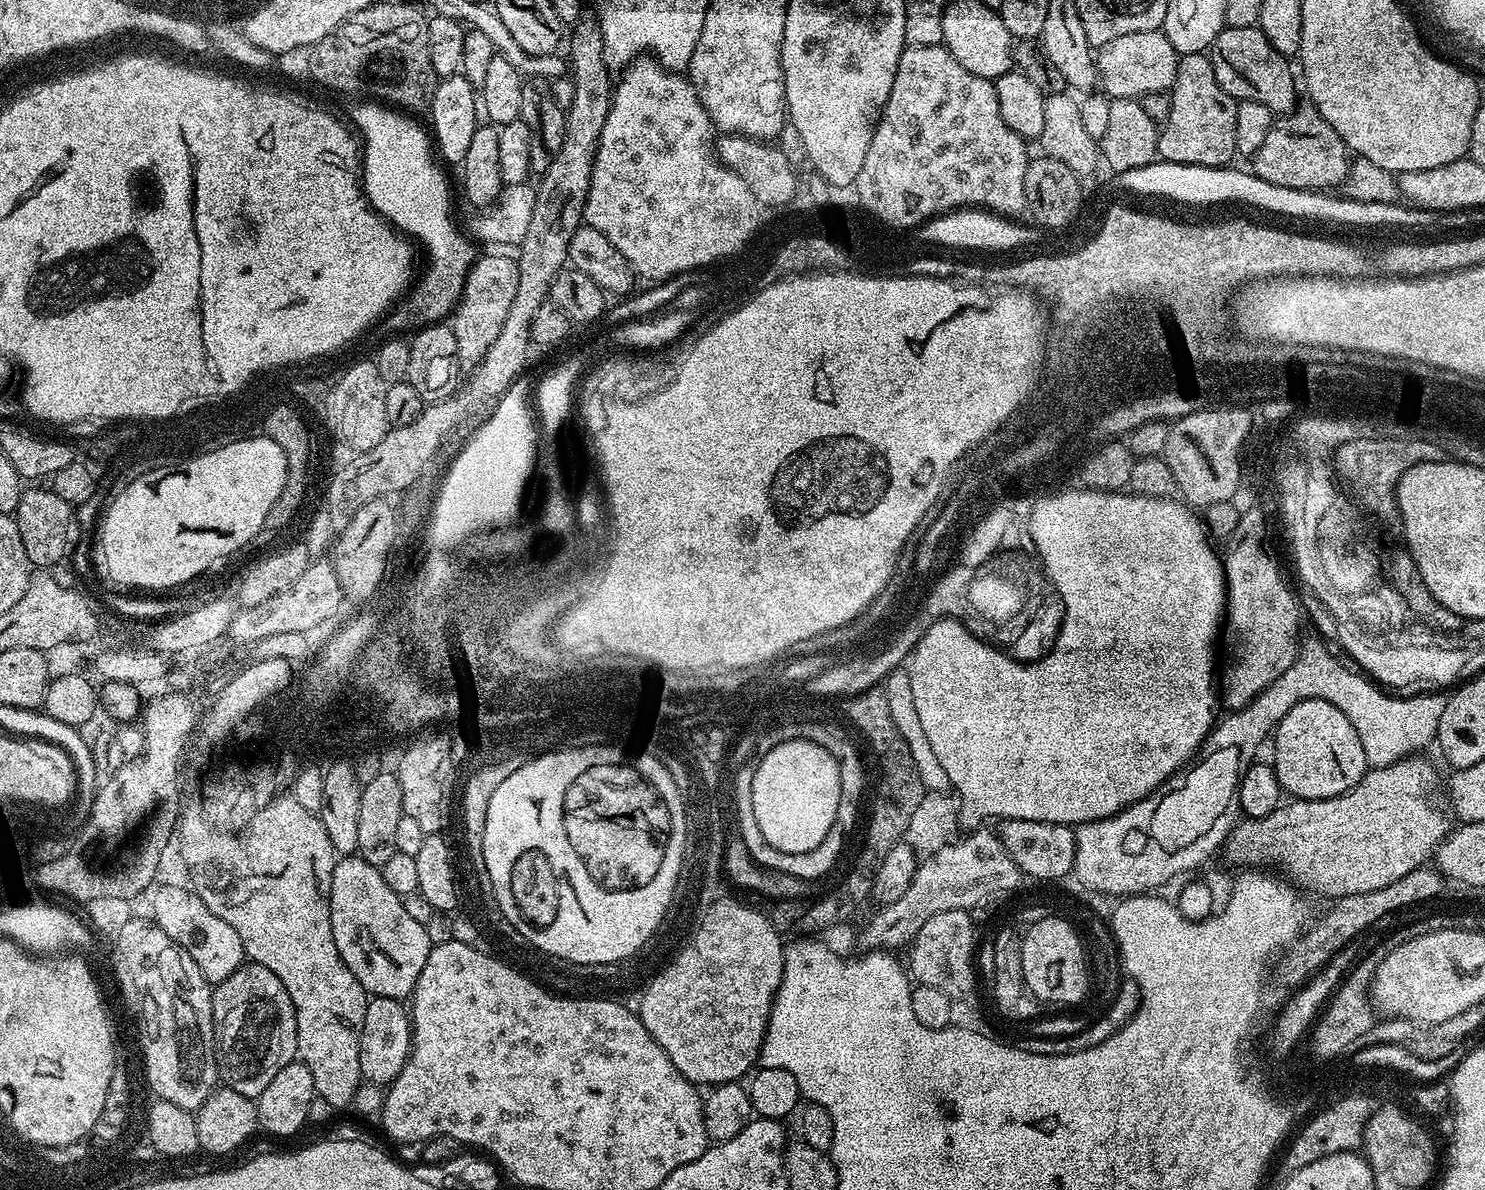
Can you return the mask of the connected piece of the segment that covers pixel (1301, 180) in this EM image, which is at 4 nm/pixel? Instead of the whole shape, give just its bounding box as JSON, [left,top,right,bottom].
[1250,102,1350,192]

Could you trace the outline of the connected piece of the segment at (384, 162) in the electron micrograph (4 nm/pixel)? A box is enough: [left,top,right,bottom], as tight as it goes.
[352,102,478,334]

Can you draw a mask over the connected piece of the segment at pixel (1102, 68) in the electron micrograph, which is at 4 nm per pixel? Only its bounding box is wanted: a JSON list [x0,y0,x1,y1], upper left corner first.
[1094,31,1180,98]

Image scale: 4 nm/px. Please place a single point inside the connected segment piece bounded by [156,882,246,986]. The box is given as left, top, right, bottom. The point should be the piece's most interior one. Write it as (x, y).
(212, 946)

